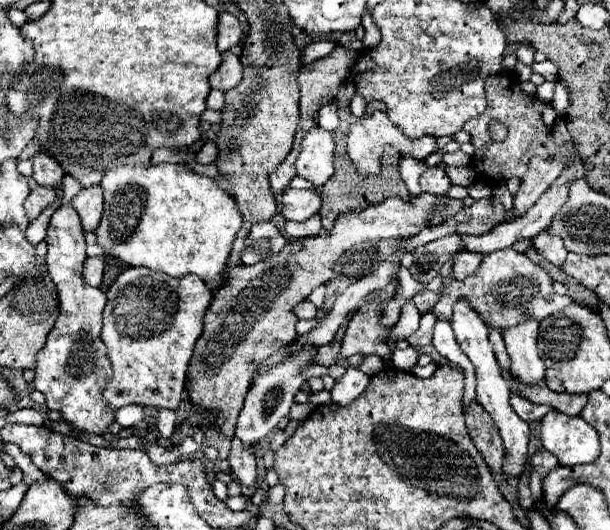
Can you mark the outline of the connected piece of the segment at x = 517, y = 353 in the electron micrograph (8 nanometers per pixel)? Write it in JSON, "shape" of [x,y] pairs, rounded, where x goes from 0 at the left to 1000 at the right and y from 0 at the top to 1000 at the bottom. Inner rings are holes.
{"shape":[[[864,602],[857,613],[825,625],[831,666],[838,674],[834,700],[857,726],[880,726],[893,715],[893,685],[880,666],[880,617],[880,606]]]}

